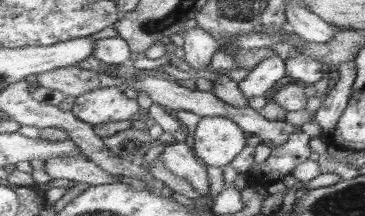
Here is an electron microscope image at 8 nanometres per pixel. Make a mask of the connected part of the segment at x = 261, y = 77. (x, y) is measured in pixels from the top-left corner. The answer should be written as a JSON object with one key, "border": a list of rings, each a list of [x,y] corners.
{"border":[[[279,55],[271,56],[241,76],[240,89],[247,99],[251,96],[263,96],[264,92],[267,94],[267,90],[271,90],[287,75],[286,60]]]}

